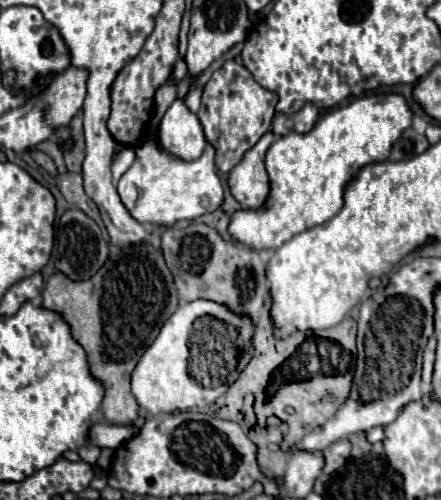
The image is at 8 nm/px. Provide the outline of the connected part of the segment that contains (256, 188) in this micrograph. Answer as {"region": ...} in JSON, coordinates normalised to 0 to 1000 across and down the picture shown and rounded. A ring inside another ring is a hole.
{"region":[[[603,264],[590,284],[553,308],[549,324],[517,348],[522,384],[558,420],[590,420],[612,388],[612,360],[599,332],[599,312],[617,280],[621,268]]]}

